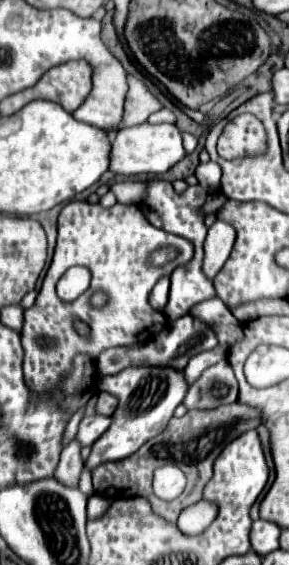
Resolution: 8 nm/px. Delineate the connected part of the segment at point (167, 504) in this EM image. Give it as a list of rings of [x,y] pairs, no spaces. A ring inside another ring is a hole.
[[[239,401],[221,405],[217,409],[207,409],[207,411],[199,411],[199,409],[187,411],[181,419],[177,419],[177,417],[171,419],[171,423],[167,425],[167,431],[163,431],[157,437],[153,437],[151,441],[147,441],[135,455],[95,467],[93,469],[93,489],[107,499],[123,499],[123,497],[131,497],[131,495],[147,497],[153,505],[153,511],[159,517],[167,519],[169,523],[177,523],[177,517],[185,507],[195,505],[203,499],[203,489],[205,489],[207,481],[213,477],[213,463],[219,457],[219,453],[225,449],[225,445],[235,441],[245,431],[257,429],[259,425],[263,425],[261,411],[257,407],[251,407],[251,405],[245,405]],[[161,463],[173,463],[187,475],[187,487],[179,495],[179,499],[161,501],[153,495],[151,479],[153,479],[153,471]]]

